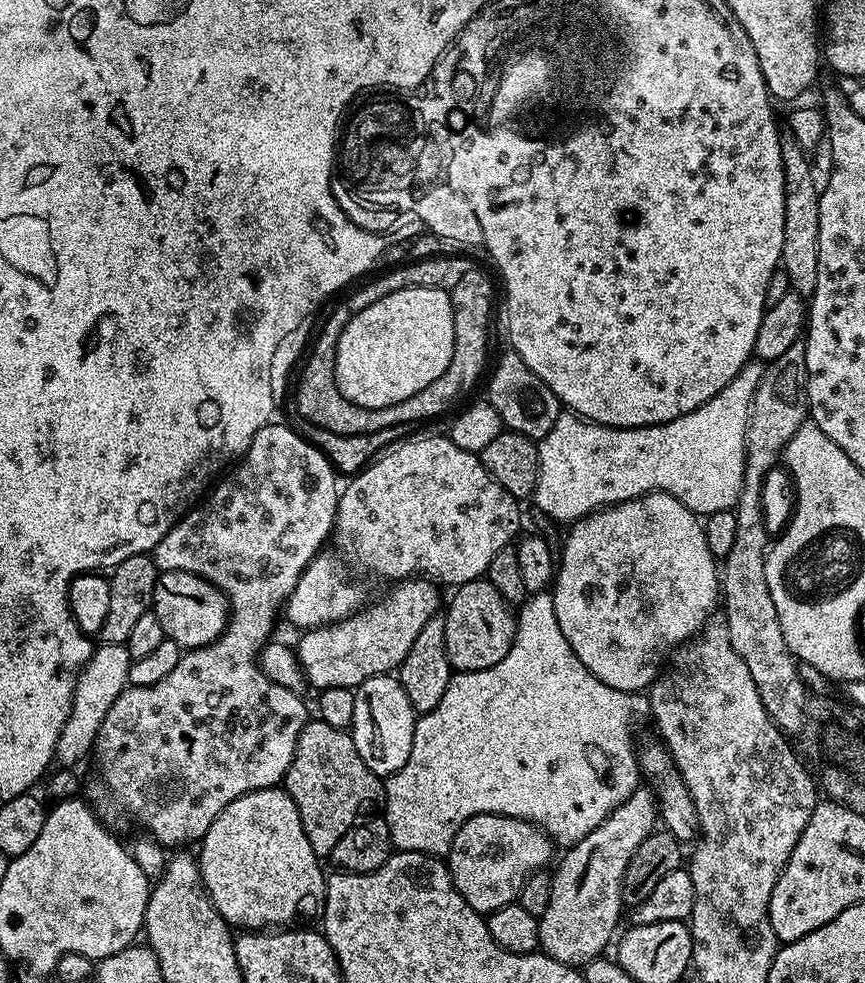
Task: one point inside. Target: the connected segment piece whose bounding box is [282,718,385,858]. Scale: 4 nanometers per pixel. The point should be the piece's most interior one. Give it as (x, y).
(330, 784)

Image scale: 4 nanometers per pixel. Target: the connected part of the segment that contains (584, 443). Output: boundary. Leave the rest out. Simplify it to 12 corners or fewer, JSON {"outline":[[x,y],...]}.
{"outline":[[765,365],[665,424],[560,415],[534,501],[571,525],[670,494],[735,509]]}

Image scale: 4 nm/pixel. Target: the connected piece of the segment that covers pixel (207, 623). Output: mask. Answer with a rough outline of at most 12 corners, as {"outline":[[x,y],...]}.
{"outline":[[160,572],[150,611],[182,650],[212,644],[230,609],[209,580]]}

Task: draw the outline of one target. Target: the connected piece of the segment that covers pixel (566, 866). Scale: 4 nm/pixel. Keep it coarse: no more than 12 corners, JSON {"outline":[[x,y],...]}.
{"outline":[[637,787],[551,873],[540,948],[597,959],[620,920],[634,850],[658,828]]}

